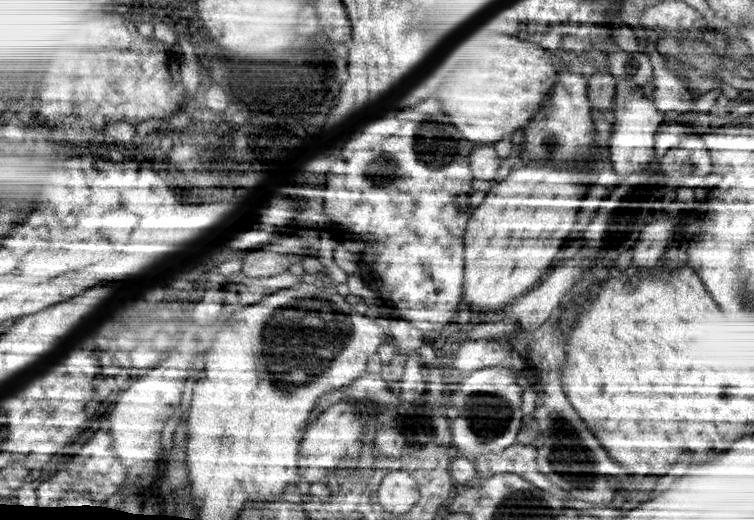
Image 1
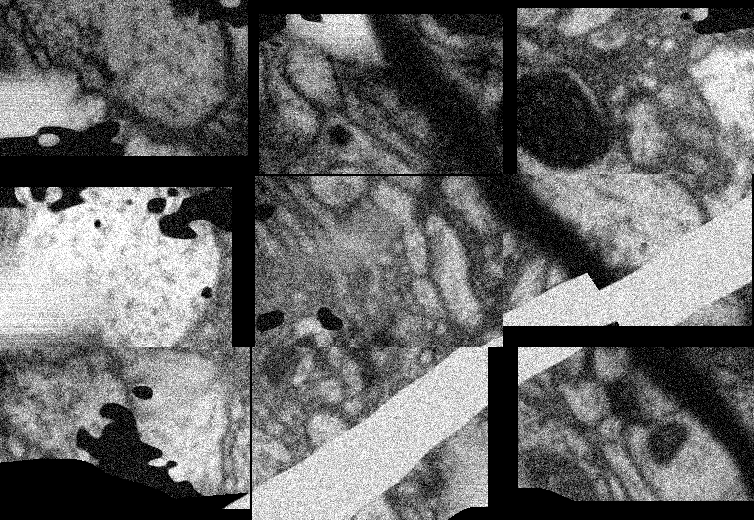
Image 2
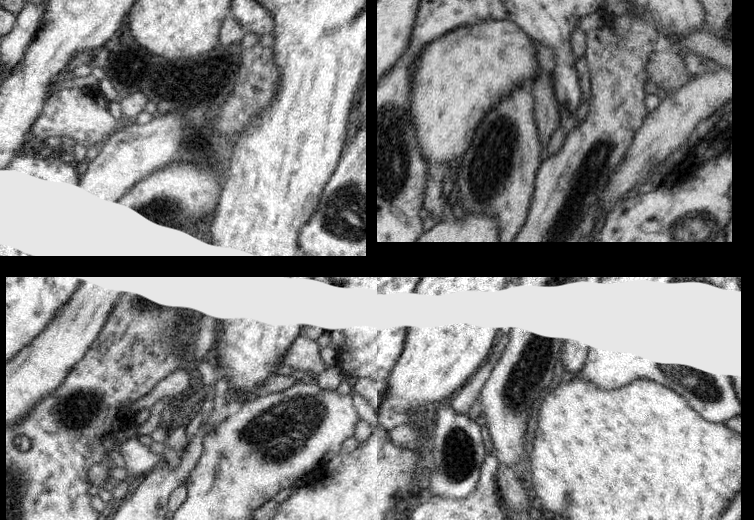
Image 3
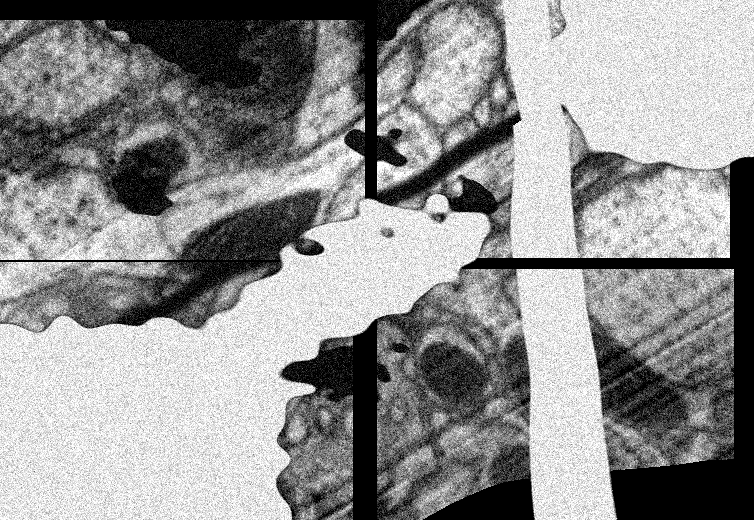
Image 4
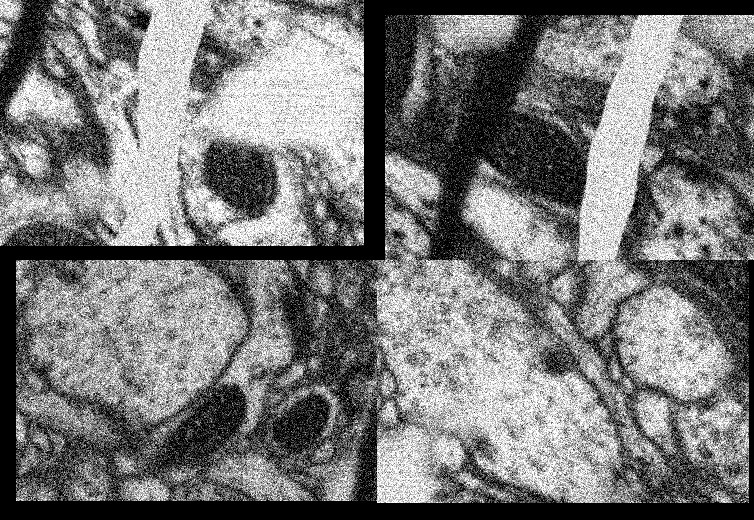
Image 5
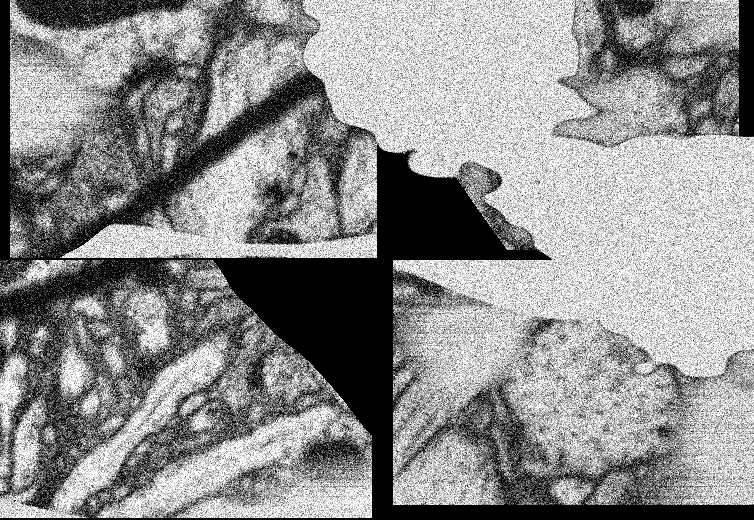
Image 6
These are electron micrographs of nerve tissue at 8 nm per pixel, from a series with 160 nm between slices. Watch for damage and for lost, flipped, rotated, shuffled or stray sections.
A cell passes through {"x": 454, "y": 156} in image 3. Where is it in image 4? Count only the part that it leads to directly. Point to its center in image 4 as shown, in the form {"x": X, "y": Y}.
{"x": 458, "y": 50}

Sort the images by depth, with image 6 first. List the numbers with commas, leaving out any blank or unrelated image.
6, 2, 5, 4, 1, 3

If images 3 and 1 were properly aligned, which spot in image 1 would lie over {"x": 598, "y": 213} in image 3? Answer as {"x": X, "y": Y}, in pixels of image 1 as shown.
{"x": 655, "y": 215}

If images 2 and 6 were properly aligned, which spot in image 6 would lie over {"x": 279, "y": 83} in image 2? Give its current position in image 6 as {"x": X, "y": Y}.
{"x": 400, "y": 398}

